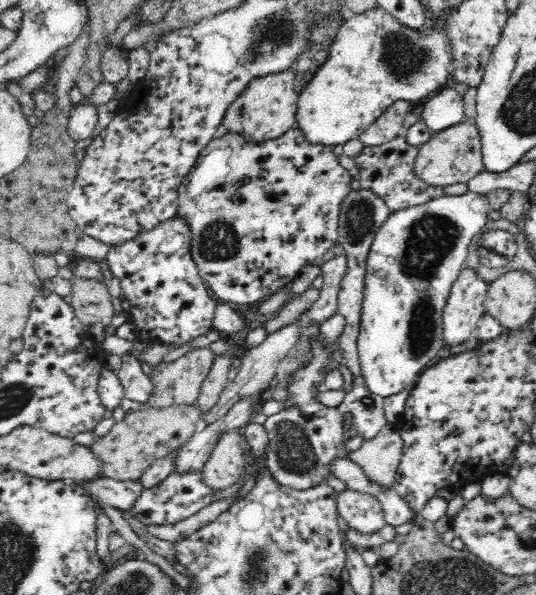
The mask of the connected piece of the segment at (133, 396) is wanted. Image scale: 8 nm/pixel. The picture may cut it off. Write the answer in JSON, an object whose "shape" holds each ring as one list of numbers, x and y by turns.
{"shape":[[132,346,131,352,121,355,122,366,115,372,124,386,124,396,127,400,147,404,150,399,152,385,150,378,142,371,141,362,137,357,137,350]]}

